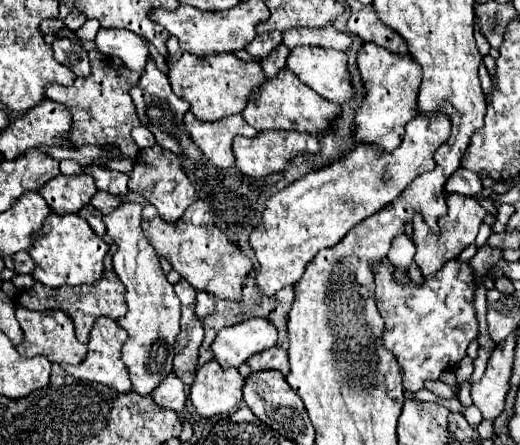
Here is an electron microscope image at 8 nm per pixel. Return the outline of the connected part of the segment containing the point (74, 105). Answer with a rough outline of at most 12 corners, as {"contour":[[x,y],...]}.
{"contour":[[89,52],[91,74],[45,96],[73,114],[73,146],[135,158],[141,74]]}

